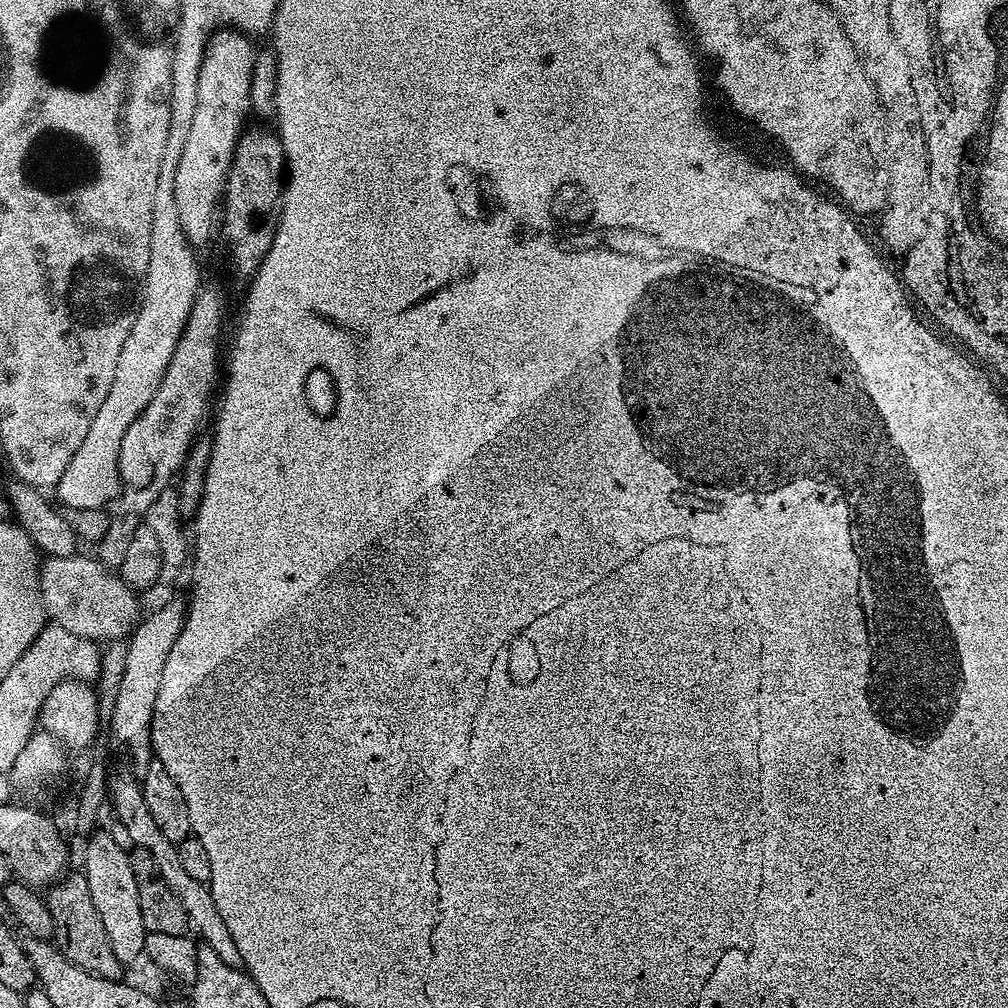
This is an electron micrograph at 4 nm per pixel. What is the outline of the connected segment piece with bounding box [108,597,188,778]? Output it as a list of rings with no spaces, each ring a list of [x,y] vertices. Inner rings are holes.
[[[172,598],[162,606],[148,613],[140,620],[128,640],[125,673],[122,674],[121,687],[118,689],[114,718],[109,721],[115,742],[126,748],[133,775],[142,778],[153,760],[152,722],[154,704],[158,698],[158,687],[162,684],[166,661],[181,633],[188,612],[187,599]]]

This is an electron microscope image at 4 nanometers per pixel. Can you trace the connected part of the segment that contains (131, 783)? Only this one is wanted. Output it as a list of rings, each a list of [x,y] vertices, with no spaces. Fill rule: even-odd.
[[[127,774],[127,776],[118,777],[116,781],[114,779],[111,781],[111,806],[116,811],[117,818],[124,823],[124,832],[133,840],[131,843],[137,848],[148,848],[150,854],[154,854],[154,862],[158,862],[158,874],[162,874],[162,878],[166,878],[166,886],[170,886],[170,890],[174,890],[174,894],[178,894],[178,902],[182,902],[182,906],[188,911],[189,925],[195,931],[196,928],[200,931],[199,939],[210,950],[214,950],[214,954],[218,954],[218,958],[222,958],[222,962],[235,968],[241,967],[242,961],[238,945],[234,942],[234,937],[230,934],[230,929],[226,926],[222,914],[218,912],[211,887],[190,878],[190,870],[186,870],[186,866],[182,866],[179,847],[174,842],[170,842],[170,838],[163,836],[162,830],[158,830],[158,825],[154,822],[154,817],[150,815],[150,810],[146,810],[144,789],[133,775]]]

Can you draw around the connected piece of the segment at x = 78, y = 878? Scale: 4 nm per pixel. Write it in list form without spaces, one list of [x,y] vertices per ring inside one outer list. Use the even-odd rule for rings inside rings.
[[[83,871],[65,875],[59,882],[47,889],[48,909],[56,923],[54,943],[74,966],[86,970],[103,980],[125,979],[125,965],[120,963],[118,954],[110,950],[110,937],[106,935],[106,926],[102,926],[102,917],[94,910],[94,898],[90,898],[90,886],[86,882]]]

